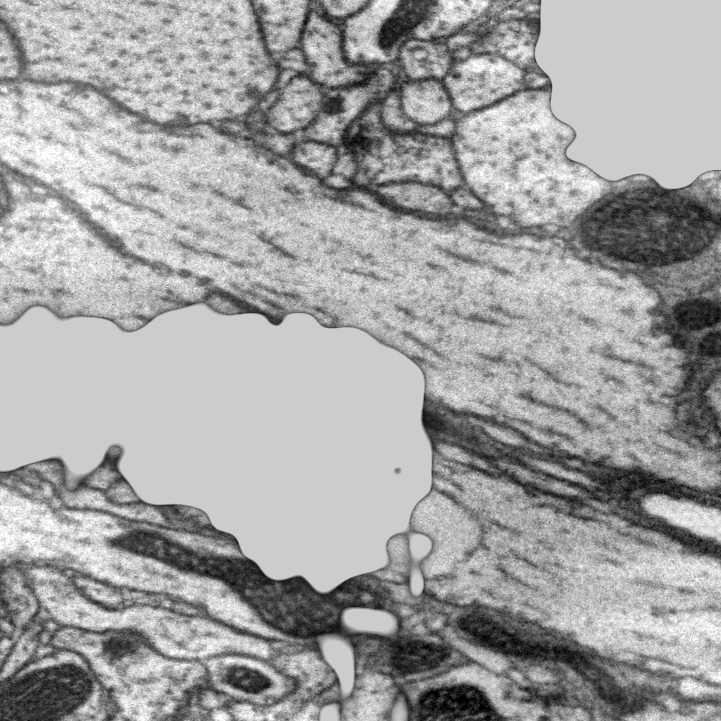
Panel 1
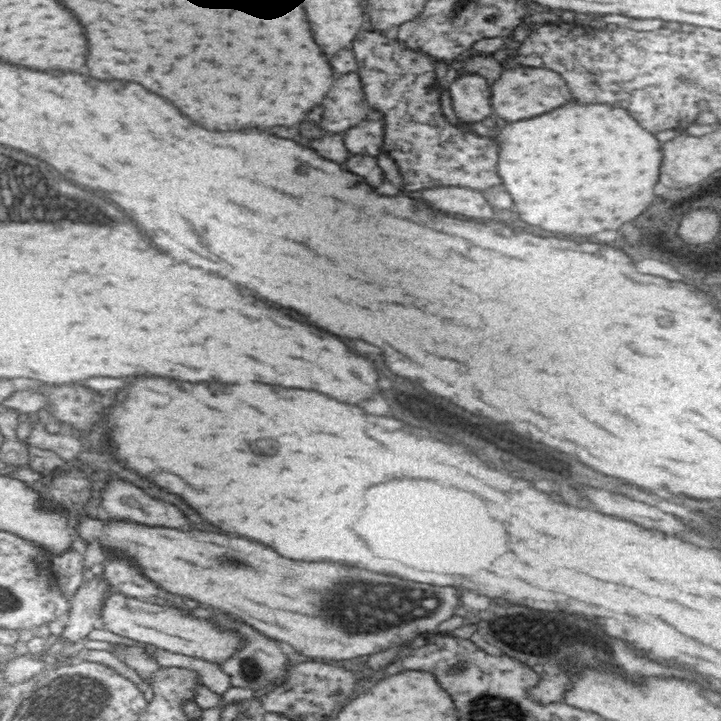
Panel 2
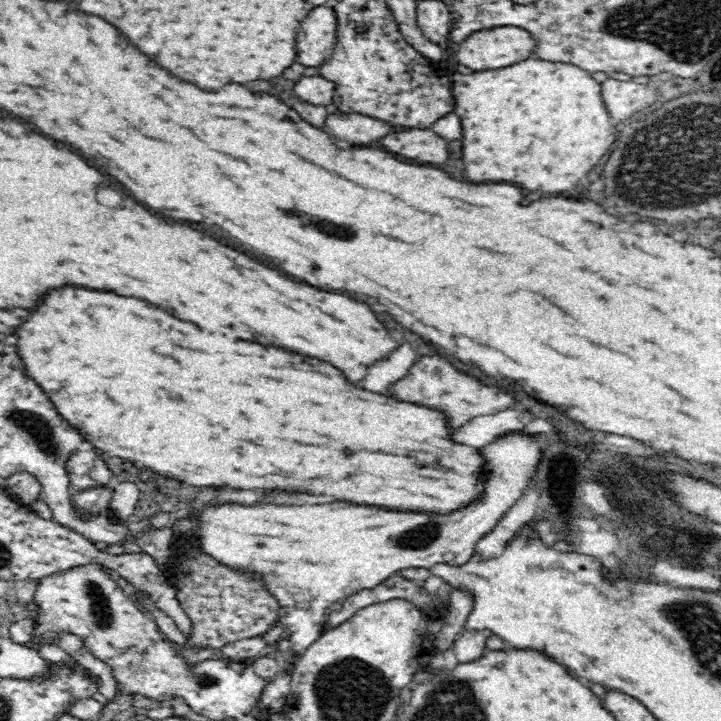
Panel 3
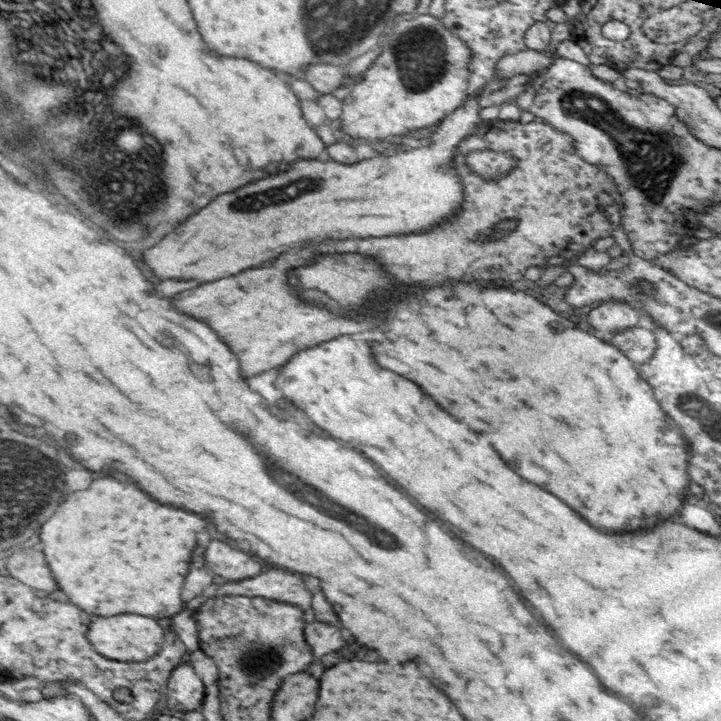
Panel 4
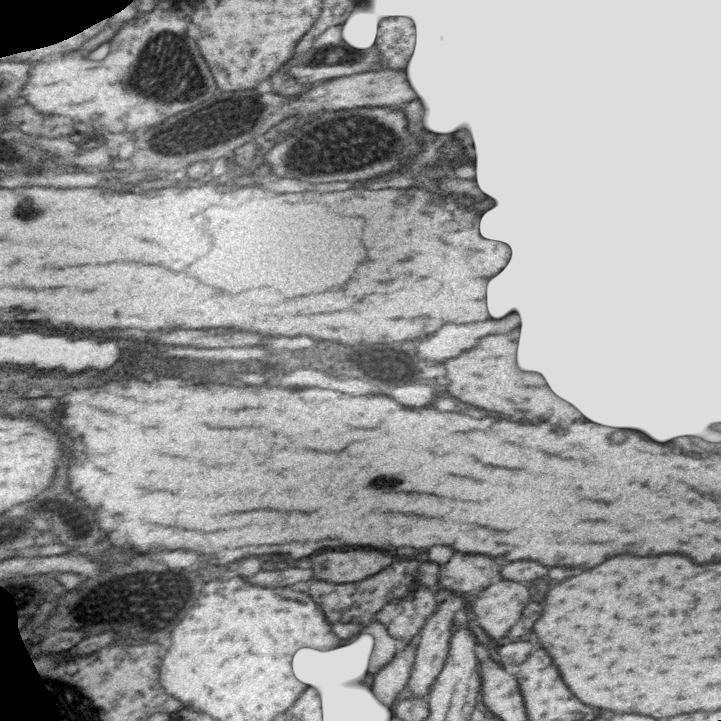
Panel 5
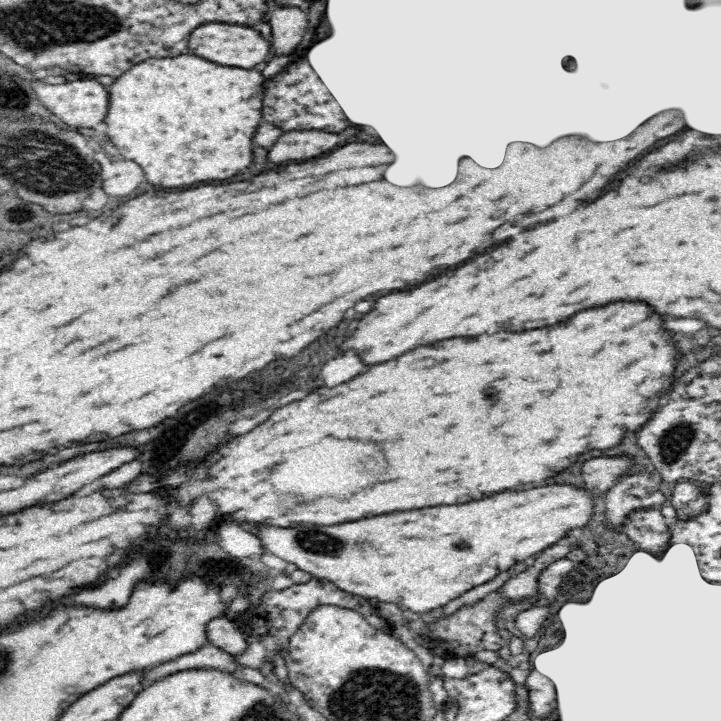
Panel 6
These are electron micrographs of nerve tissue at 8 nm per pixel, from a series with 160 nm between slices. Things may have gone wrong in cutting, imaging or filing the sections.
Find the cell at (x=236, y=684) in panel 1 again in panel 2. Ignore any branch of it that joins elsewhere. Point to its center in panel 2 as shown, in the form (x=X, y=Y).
(x=258, y=663)

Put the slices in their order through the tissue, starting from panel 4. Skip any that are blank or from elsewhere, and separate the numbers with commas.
4, 3, 6, 2, 1, 5

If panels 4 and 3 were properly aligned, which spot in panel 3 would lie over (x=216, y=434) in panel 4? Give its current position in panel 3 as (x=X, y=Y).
(x=463, y=268)

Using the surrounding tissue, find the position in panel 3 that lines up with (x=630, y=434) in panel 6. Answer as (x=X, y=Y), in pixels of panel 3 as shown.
(x=90, y=434)

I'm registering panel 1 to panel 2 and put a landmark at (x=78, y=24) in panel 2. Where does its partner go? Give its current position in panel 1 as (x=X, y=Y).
(x=33, y=23)

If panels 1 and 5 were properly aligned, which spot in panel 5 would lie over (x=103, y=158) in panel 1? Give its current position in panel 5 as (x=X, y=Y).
(x=662, y=506)

